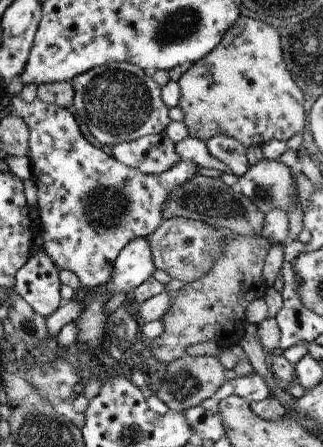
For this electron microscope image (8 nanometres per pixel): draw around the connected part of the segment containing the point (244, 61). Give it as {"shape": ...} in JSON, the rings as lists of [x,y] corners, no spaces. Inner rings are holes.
{"shape":[[[241,17],[226,33],[222,43],[203,60],[191,65],[178,82],[181,98],[178,104],[185,113],[184,125],[190,137],[207,141],[224,134],[237,139],[246,149],[253,145],[265,146],[274,140],[287,142],[305,129],[305,97],[293,81],[281,51],[281,37],[275,27],[265,21]]]}

